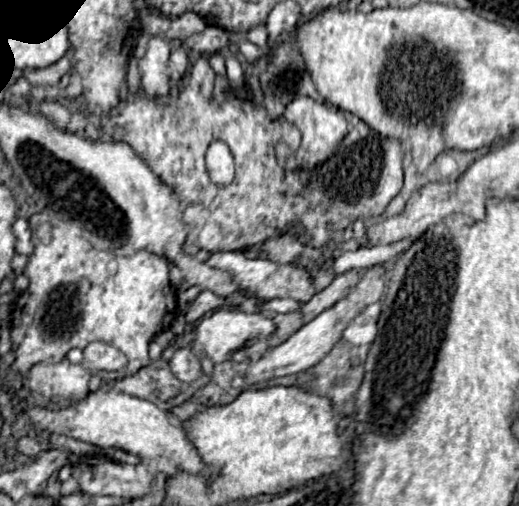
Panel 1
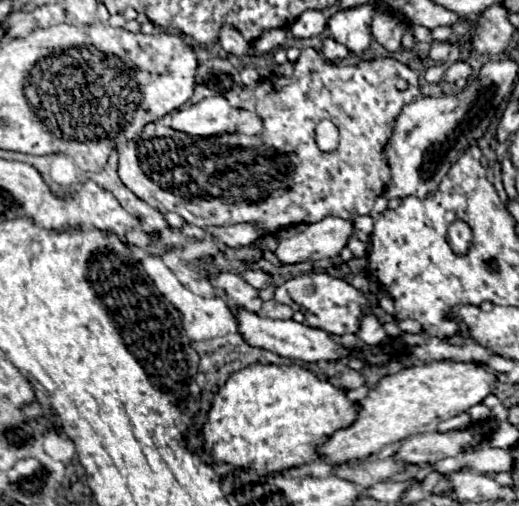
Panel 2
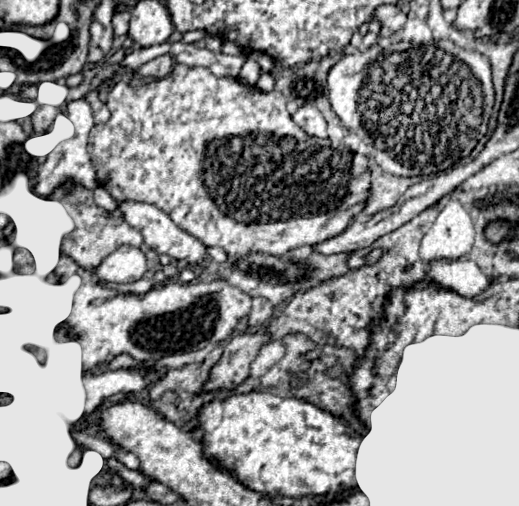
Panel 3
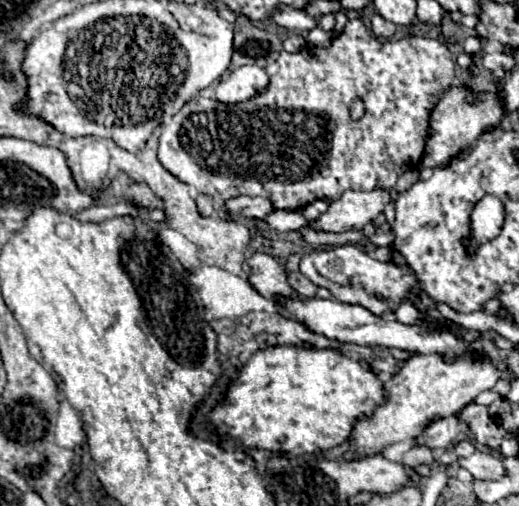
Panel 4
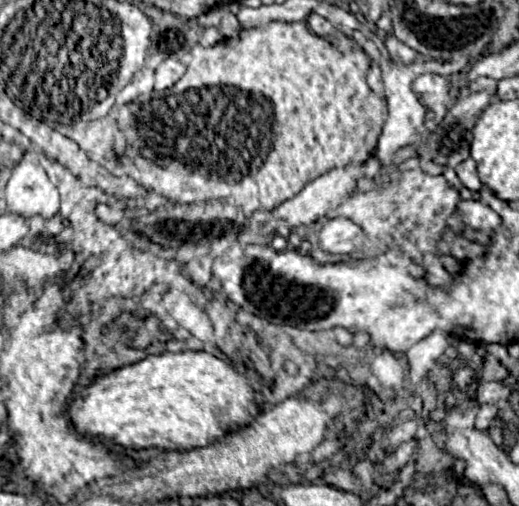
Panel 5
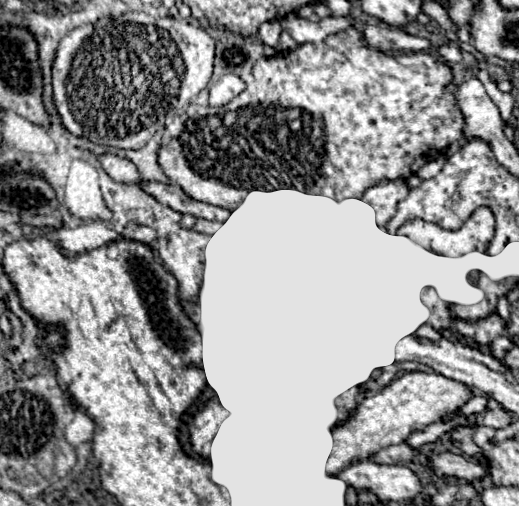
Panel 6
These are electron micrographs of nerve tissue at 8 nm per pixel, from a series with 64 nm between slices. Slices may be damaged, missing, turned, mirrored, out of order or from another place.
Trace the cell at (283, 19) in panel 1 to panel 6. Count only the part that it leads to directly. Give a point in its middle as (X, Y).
(303, 32)

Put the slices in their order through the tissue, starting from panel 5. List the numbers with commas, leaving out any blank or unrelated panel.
5, 3, 6, 4, 2, 1

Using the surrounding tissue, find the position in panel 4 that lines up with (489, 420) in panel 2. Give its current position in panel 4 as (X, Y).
(507, 403)

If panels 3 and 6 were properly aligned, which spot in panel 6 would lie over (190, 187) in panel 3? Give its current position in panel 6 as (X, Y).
(341, 160)

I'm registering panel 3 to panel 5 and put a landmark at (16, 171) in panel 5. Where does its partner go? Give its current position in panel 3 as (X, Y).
(466, 218)

